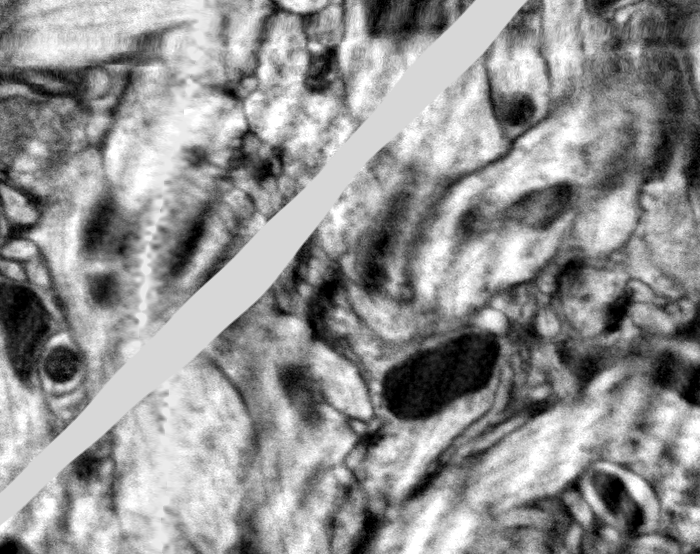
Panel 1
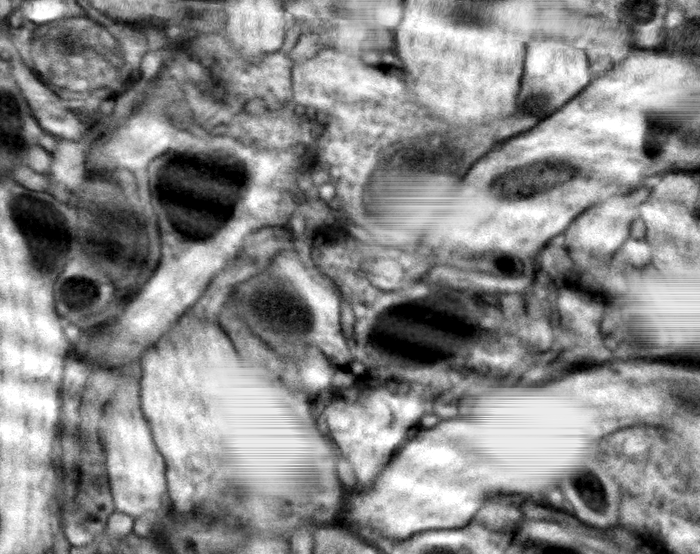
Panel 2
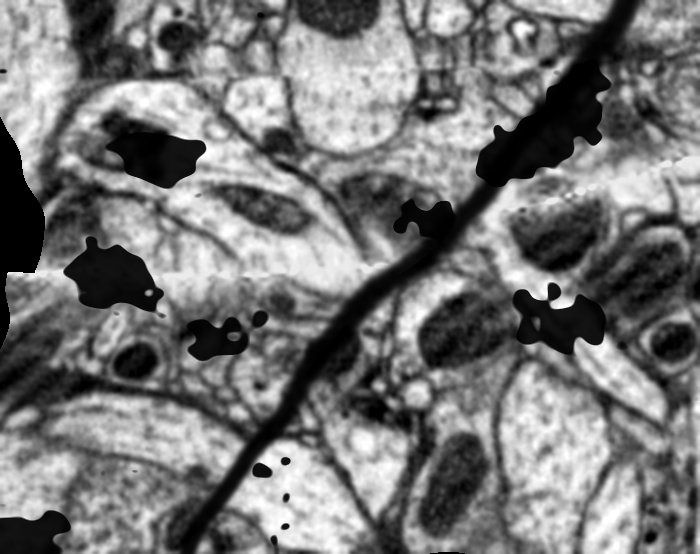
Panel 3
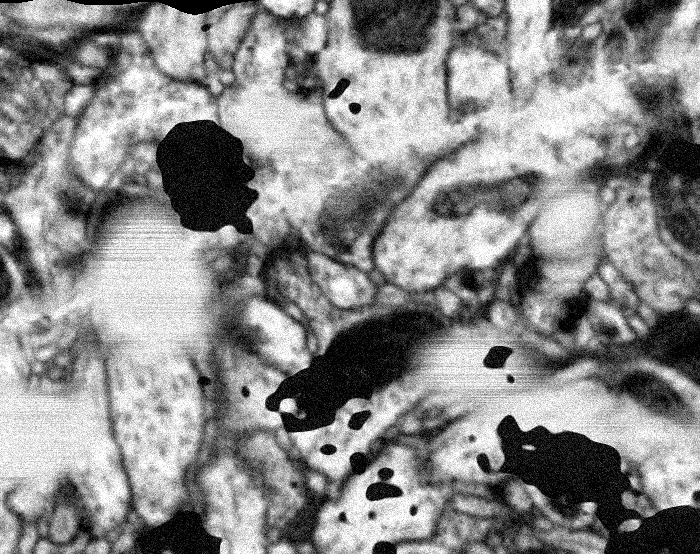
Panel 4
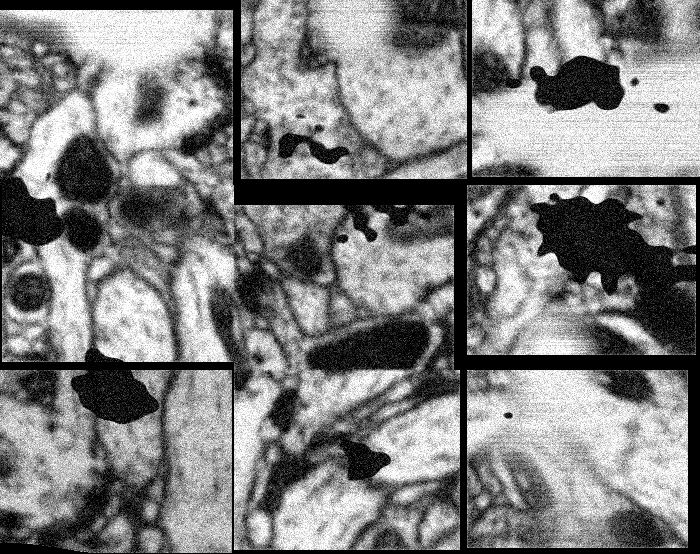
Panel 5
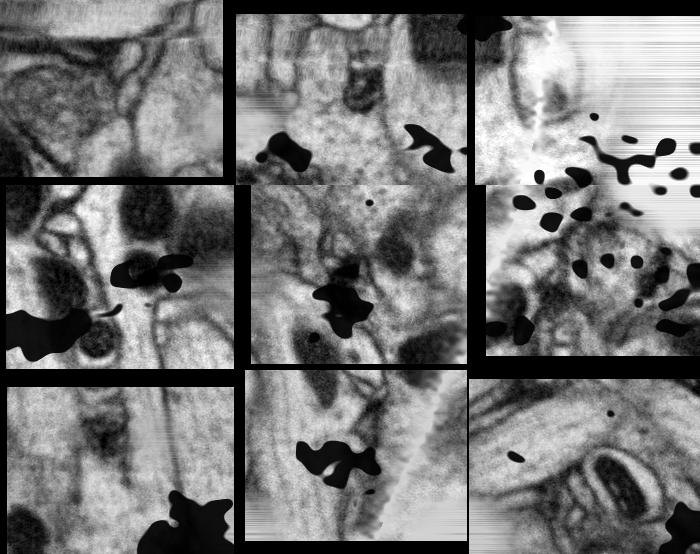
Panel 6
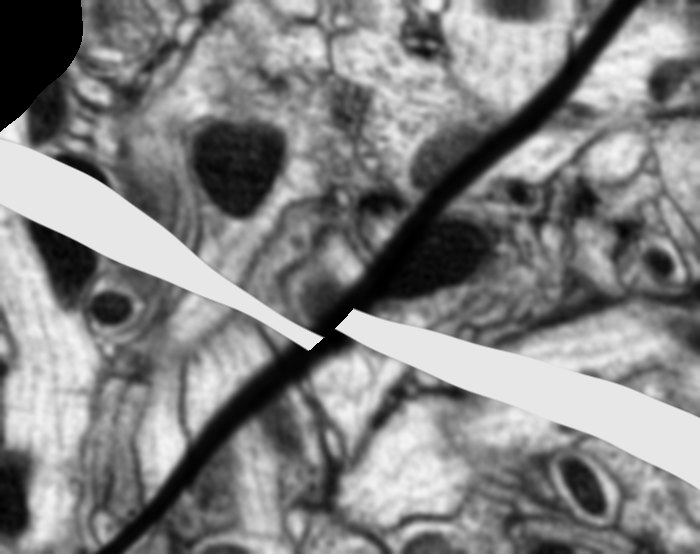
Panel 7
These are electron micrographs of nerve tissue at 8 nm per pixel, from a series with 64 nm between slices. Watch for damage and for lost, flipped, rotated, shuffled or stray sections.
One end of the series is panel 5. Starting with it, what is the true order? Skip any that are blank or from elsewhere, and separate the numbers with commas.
5, 6, 1, 4, 7, 2, 3

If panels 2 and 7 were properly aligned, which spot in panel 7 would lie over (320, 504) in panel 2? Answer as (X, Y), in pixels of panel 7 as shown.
(311, 485)

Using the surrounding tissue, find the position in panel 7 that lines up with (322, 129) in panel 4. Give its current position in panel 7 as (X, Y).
(443, 89)

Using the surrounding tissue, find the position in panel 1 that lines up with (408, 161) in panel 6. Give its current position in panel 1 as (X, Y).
(387, 158)

